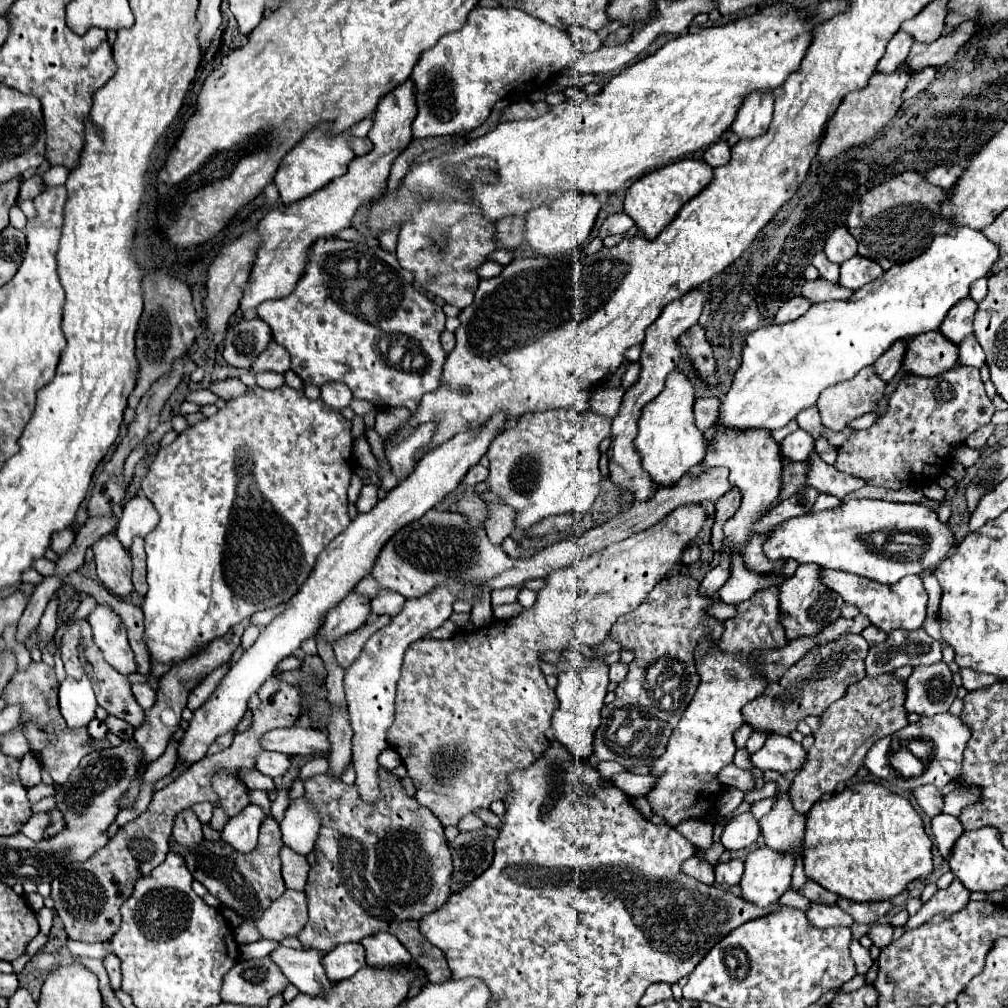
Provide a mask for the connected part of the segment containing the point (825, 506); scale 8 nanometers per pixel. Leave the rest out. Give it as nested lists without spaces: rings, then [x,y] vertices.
[[[819,494],[813,508],[819,508],[819,512],[823,512],[823,510],[829,510],[829,508],[835,508],[837,504],[839,504],[837,498],[833,498],[833,496],[829,496],[829,494]]]

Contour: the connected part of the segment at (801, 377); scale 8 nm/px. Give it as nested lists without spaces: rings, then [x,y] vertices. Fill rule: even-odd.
[[[959,226],[949,234],[935,236],[929,250],[925,250],[921,256],[905,264],[895,264],[877,280],[865,284],[865,288],[855,290],[855,294],[847,300],[819,302],[813,304],[807,314],[799,316],[793,322],[753,330],[745,340],[743,362],[735,372],[733,386],[719,406],[717,422],[733,428],[783,428],[801,410],[815,406],[819,394],[825,388],[851,380],[861,368],[871,366],[893,342],[901,338],[913,338],[923,332],[939,330],[939,324],[947,316],[949,308],[955,302],[969,296],[971,282],[987,276],[997,256],[999,248],[991,240],[987,240],[979,230]]]

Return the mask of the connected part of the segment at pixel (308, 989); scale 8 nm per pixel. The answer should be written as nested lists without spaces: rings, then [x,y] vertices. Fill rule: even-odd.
[[[285,946],[275,948],[269,958],[281,968],[285,978],[293,986],[299,988],[299,992],[317,996],[323,990],[329,990],[331,980],[325,976],[323,970],[323,956],[317,950],[291,950]]]

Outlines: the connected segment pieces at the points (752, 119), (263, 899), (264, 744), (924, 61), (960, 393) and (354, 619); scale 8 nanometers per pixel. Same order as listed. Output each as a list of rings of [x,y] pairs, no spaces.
[[[755,92],[753,96],[745,98],[743,106],[737,112],[737,118],[735,118],[731,130],[739,138],[761,136],[771,124],[773,100],[775,100],[773,94],[761,94],[761,92]]]
[[[267,816],[261,822],[257,848],[251,854],[239,854],[233,852],[223,842],[201,842],[193,852],[185,852],[177,842],[171,842],[173,848],[185,858],[189,872],[195,880],[199,880],[209,894],[221,900],[223,906],[235,910],[245,920],[259,920],[261,914],[271,906],[273,900],[277,900],[285,892],[285,882],[281,878],[281,860],[279,850],[283,846],[279,824]]]
[[[299,726],[275,728],[261,736],[261,748],[283,752],[287,756],[293,754],[319,756],[329,752],[329,738],[313,728],[299,728]]]
[[[969,20],[969,22],[963,22],[961,26],[957,26],[953,32],[939,36],[931,44],[915,42],[905,64],[911,66],[913,72],[917,72],[925,66],[943,66],[959,52],[959,48],[965,42],[969,42],[975,36],[975,28],[977,28],[977,20]]]
[[[955,366],[933,378],[903,376],[889,396],[889,410],[879,414],[871,428],[853,432],[837,448],[835,468],[863,478],[871,486],[891,490],[899,490],[903,484],[921,484],[925,466],[945,466],[951,450],[979,426],[991,422],[993,412],[975,368]]]
[[[351,590],[335,608],[331,608],[325,616],[323,634],[329,642],[339,640],[345,634],[361,628],[371,612],[371,600],[355,590]]]

